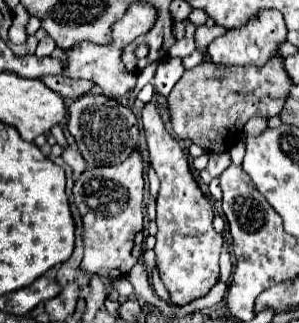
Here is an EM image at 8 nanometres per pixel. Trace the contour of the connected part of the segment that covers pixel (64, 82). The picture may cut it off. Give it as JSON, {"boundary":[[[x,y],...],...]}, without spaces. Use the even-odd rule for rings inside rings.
{"boundary":[[[44,75],[40,77],[40,81],[50,87],[52,91],[56,91],[58,95],[62,95],[64,99],[78,99],[80,95],[84,95],[86,91],[92,89],[92,83],[90,81],[84,81],[84,79],[72,79],[68,75]]]}

